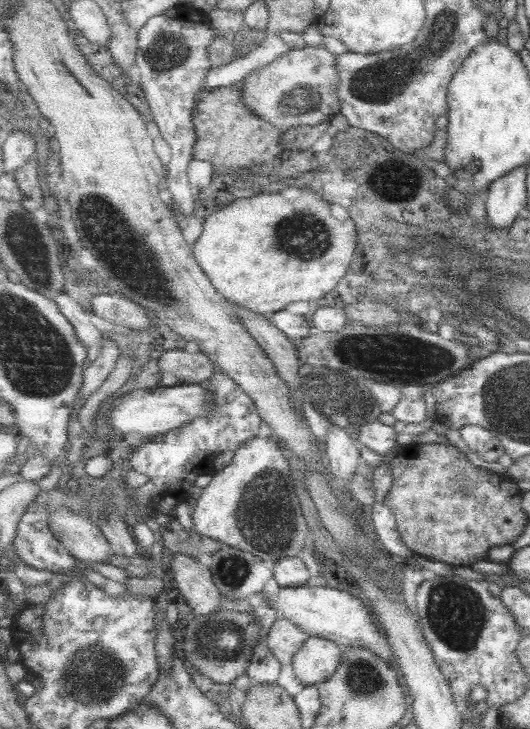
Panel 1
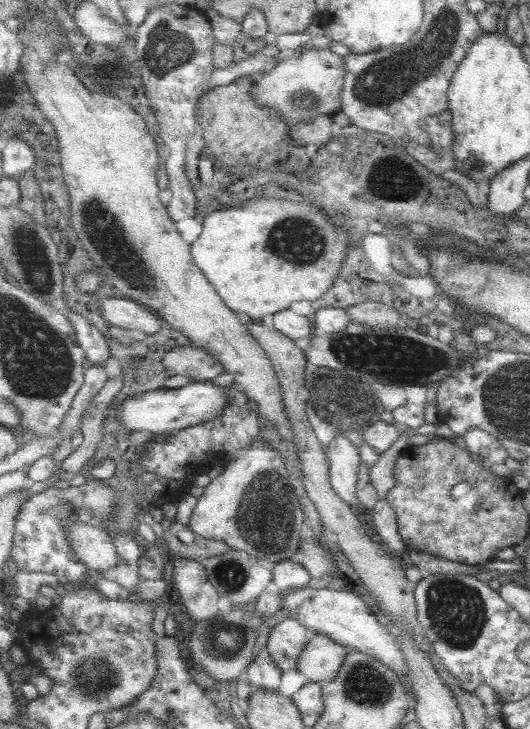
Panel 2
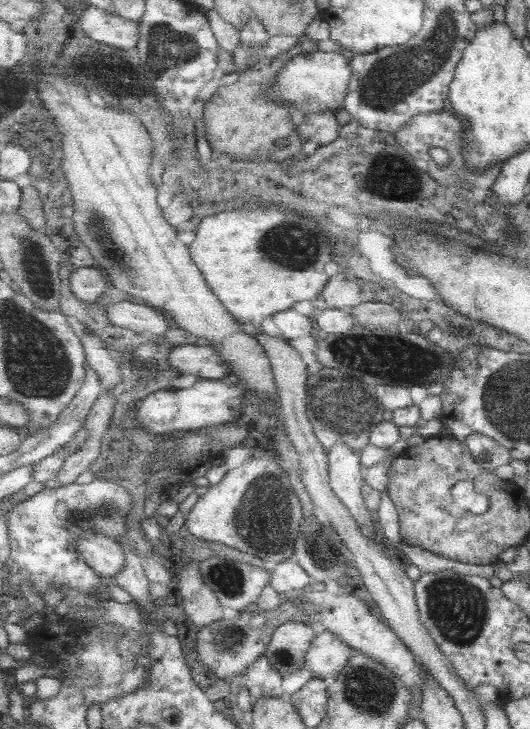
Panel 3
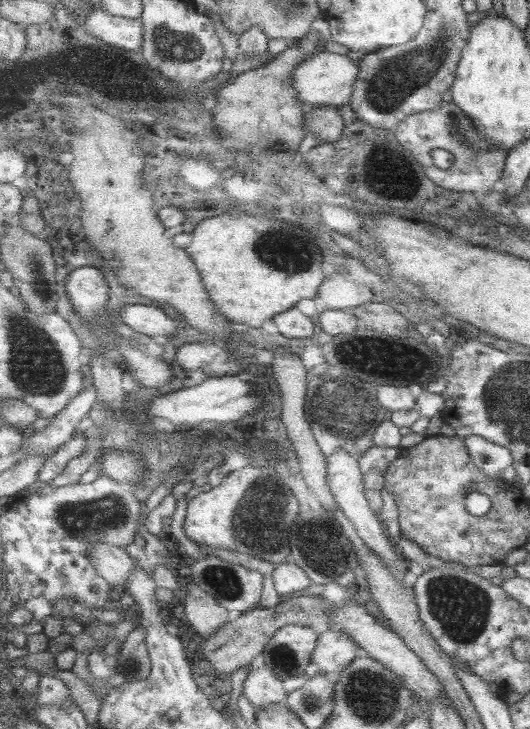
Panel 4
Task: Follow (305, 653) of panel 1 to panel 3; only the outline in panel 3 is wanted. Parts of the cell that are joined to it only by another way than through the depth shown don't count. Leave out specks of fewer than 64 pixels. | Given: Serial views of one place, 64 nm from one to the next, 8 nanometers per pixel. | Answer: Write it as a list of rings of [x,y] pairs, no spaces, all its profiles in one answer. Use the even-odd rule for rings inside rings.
[[[323,630],[317,632],[317,638],[307,654],[307,668],[313,670],[315,678],[327,682],[327,686],[335,684],[339,674],[347,668],[349,660],[355,656],[355,650],[337,638],[333,632]]]

